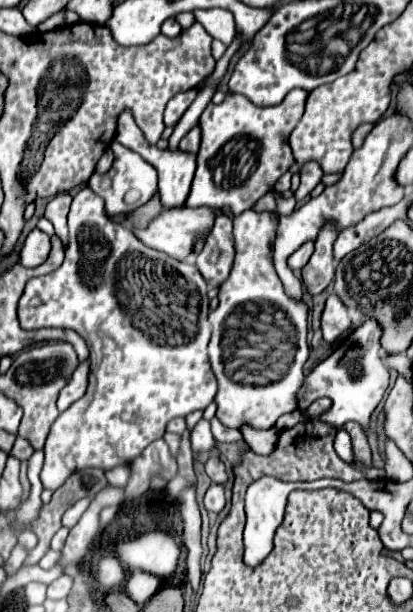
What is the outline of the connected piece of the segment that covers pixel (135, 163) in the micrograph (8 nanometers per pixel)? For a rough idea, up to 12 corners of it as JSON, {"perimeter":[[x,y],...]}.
{"perimeter":[[118,141],[114,165],[88,185],[108,215],[130,213],[156,193],[156,169]]}

